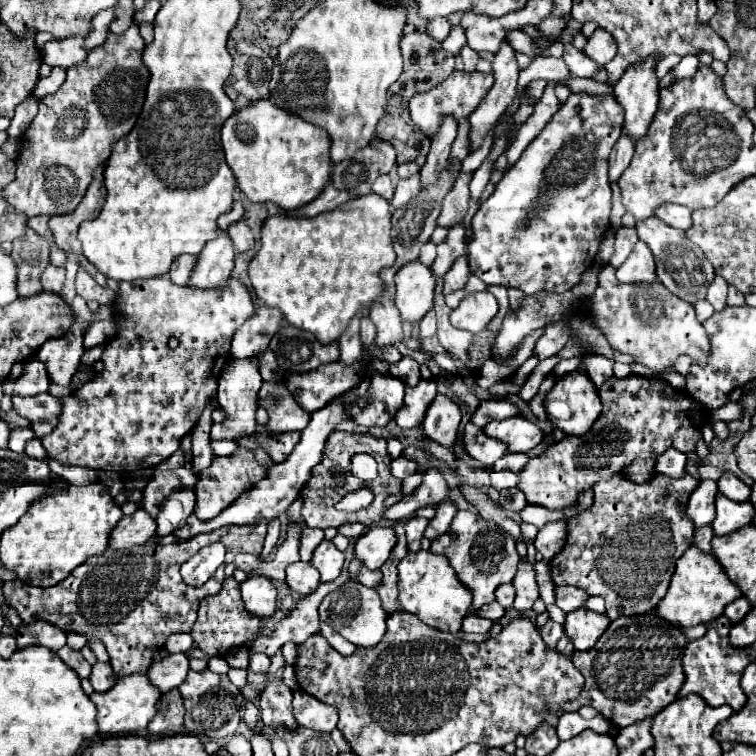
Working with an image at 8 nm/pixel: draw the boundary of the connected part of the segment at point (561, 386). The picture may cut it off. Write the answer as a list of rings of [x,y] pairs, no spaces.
[[[581,370],[569,372],[561,380],[557,380],[555,386],[551,388],[551,392],[545,396],[543,404],[545,404],[545,412],[547,412],[549,422],[553,422],[553,426],[563,430],[567,436],[587,434],[589,428],[593,426],[593,422],[601,414],[601,400],[599,400],[597,388],[589,380],[587,372],[581,372]]]

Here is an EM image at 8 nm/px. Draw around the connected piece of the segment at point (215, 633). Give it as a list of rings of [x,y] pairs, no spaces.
[[[229,576],[225,578],[219,594],[207,596],[201,600],[197,622],[191,634],[197,648],[203,650],[207,656],[227,656],[229,652],[249,644],[253,638],[259,638],[261,628],[263,628],[263,618],[245,610],[245,604],[239,592],[239,582],[233,576]]]

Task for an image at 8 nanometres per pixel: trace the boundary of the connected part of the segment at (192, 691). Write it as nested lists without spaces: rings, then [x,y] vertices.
[[[209,668],[195,672],[189,670],[185,682],[179,686],[179,692],[183,696],[183,704],[185,704],[185,730],[189,734],[199,736],[201,740],[217,740],[217,738],[225,738],[225,736],[233,736],[239,720],[241,720],[241,708],[243,708],[243,694],[237,686],[233,686],[229,682],[229,678],[225,674],[215,674]]]

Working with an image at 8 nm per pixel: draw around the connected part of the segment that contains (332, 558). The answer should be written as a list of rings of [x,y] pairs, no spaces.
[[[323,540],[323,542],[315,548],[313,558],[311,558],[311,564],[319,570],[321,582],[329,582],[329,580],[335,580],[335,578],[341,574],[343,560],[345,560],[343,552],[337,550],[333,542]]]

